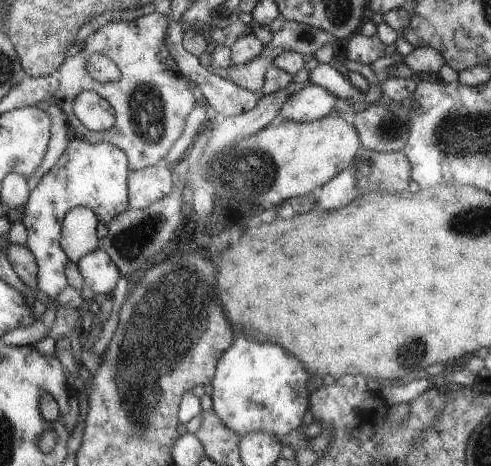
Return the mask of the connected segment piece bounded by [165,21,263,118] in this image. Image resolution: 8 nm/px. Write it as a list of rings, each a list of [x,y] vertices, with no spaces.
[[[170,21],[168,24],[168,30],[166,31],[165,45],[167,52],[169,52],[170,58],[175,62],[178,72],[185,77],[192,86],[199,88],[203,94],[203,98],[207,101],[206,105],[209,105],[217,115],[221,118],[233,117],[241,112],[250,110],[255,106],[256,101],[263,95],[255,92],[250,92],[249,90],[244,90],[239,86],[233,84],[229,80],[223,80],[219,76],[212,74],[209,67],[203,67],[199,64],[199,60],[188,54],[182,46],[182,32],[184,26],[180,22]]]

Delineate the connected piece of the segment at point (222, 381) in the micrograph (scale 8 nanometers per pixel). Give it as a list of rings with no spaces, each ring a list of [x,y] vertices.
[[[239,330],[215,364],[209,382],[213,389],[211,411],[239,438],[254,431],[266,431],[280,438],[297,429],[308,410],[309,378],[301,362],[279,344],[255,342]]]

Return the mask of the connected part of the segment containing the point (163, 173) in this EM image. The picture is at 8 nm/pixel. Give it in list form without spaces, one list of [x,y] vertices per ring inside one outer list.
[[[158,164],[131,172],[126,181],[128,209],[143,209],[164,198],[172,186],[172,172]]]

